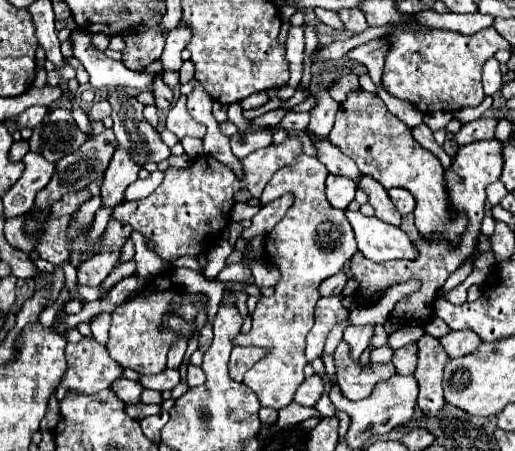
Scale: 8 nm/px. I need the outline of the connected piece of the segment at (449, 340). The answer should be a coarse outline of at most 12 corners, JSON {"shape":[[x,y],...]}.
{"shape":[[452,331],[440,337],[450,357],[478,349],[482,339],[474,331]]}

